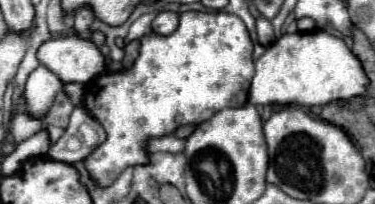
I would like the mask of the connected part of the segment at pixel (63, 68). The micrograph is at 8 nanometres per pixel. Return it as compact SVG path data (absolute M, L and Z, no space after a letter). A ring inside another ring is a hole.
M53 37L49 41L45 41L39 49L37 49L37 59L41 65L45 65L49 71L53 71L61 83L89 83L93 77L97 77L99 73L105 71L105 57L101 55L99 47L91 41L81 41L81 37Z

